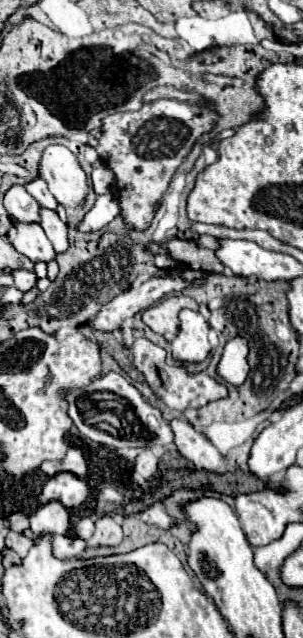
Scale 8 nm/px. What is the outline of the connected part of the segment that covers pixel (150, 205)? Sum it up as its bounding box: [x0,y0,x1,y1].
[95,99,215,231]

